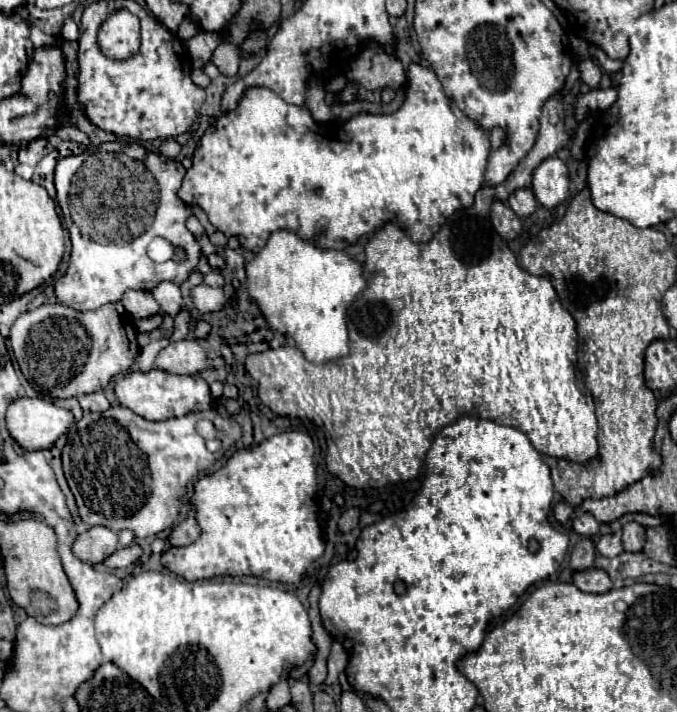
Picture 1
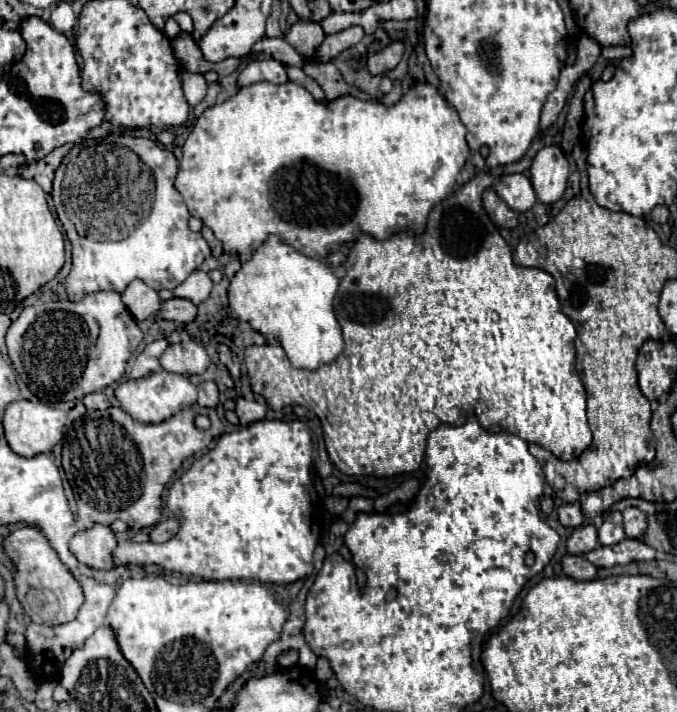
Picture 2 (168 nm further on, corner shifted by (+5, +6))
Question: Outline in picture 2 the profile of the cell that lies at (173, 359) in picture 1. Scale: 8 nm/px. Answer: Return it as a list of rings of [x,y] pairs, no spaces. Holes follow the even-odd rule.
[[[194,340],[180,342],[180,344],[170,344],[164,354],[160,356],[160,366],[168,372],[176,374],[202,374],[210,364],[210,356]]]

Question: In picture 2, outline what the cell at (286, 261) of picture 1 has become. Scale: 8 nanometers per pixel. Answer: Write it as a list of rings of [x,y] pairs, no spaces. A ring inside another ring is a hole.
[[[270,234],[230,280],[230,312],[246,320],[260,334],[280,340],[296,368],[316,370],[320,364],[336,360],[344,348],[342,328],[334,316],[332,304],[338,284],[340,278],[334,276],[328,262],[314,260],[276,234]]]

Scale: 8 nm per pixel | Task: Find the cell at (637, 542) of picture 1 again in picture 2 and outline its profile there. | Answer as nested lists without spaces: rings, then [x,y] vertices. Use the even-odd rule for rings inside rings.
[[[626,508],[622,512],[624,516],[624,532],[628,538],[642,538],[646,532],[646,514],[638,508]]]

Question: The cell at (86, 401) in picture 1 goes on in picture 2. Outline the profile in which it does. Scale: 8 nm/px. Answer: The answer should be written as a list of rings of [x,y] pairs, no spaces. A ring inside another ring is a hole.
[[[102,390],[92,392],[92,394],[84,396],[84,398],[82,398],[82,402],[84,402],[84,406],[86,406],[88,410],[104,410],[104,408],[108,408],[108,406],[110,406],[110,402],[108,402],[108,398],[104,396],[104,392],[102,392]]]

